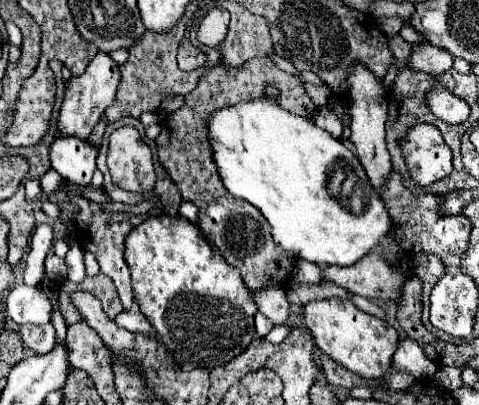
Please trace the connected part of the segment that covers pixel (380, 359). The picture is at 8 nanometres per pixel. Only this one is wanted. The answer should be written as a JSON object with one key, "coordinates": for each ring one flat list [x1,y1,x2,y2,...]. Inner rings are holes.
{"coordinates":[[325,299,307,303,303,321,311,331,319,351,323,355,329,355,345,369,357,373,363,379,381,379,389,373,393,353,399,345,399,335,383,319,357,309,349,299]]}

